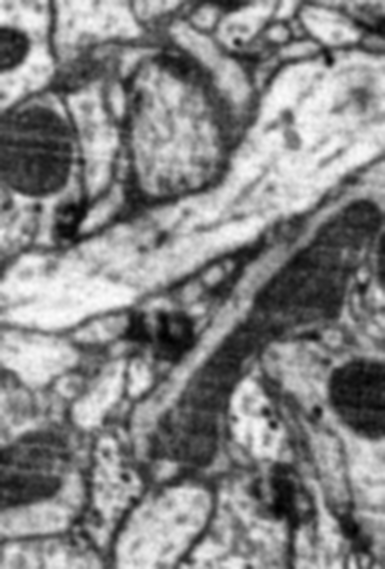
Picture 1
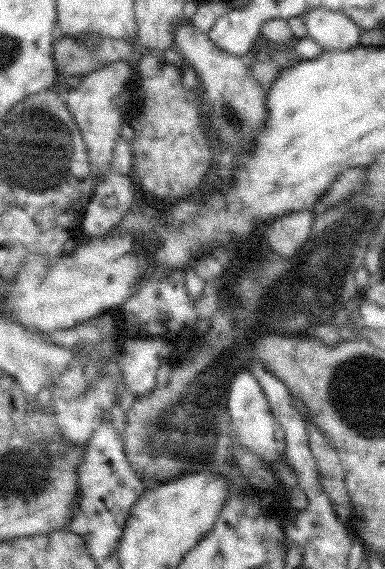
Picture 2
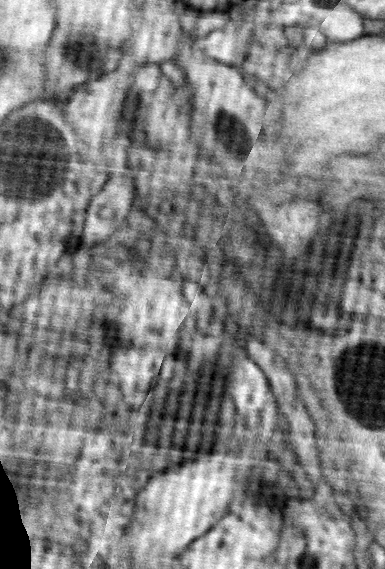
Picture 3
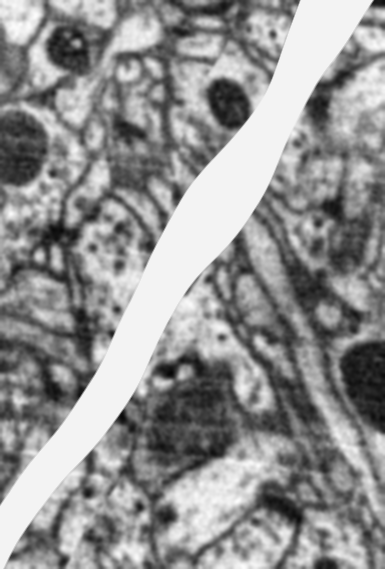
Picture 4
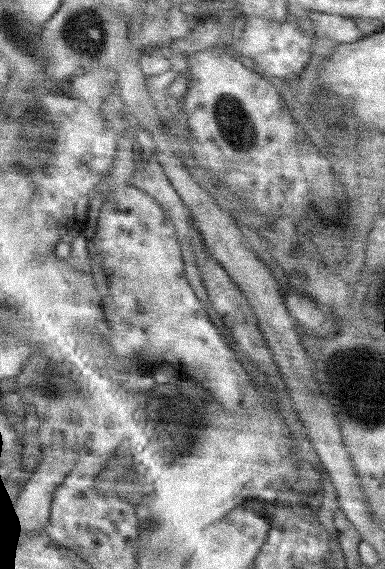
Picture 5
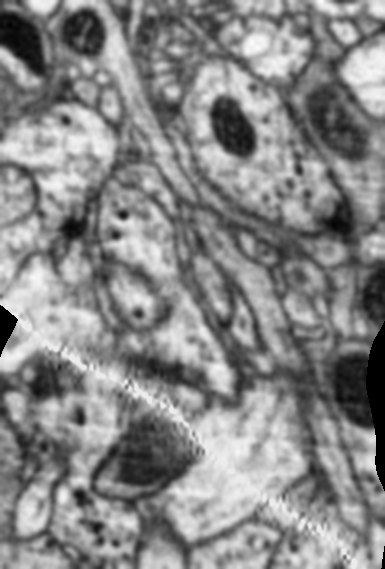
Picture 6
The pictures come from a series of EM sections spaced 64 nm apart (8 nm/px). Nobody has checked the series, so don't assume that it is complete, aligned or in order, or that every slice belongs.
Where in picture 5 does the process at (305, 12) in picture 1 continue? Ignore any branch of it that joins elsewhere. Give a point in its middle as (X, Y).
(344, 31)

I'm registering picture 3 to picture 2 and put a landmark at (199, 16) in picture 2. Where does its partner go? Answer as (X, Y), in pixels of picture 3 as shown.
(194, 26)

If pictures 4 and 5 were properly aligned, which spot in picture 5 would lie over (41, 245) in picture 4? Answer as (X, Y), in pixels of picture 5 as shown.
(66, 239)

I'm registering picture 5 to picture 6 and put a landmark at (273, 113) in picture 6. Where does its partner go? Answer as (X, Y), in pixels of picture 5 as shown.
(275, 111)

